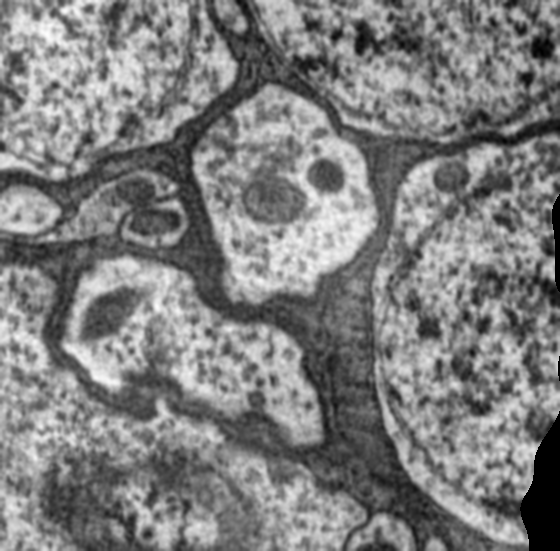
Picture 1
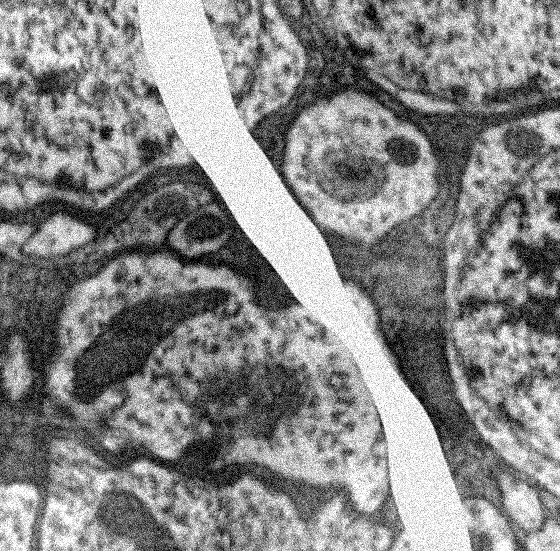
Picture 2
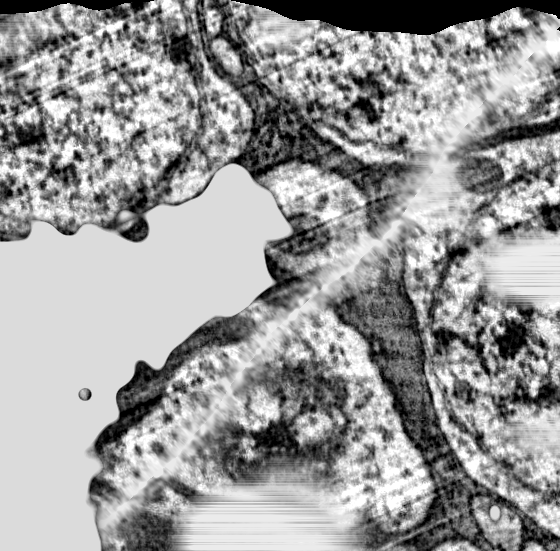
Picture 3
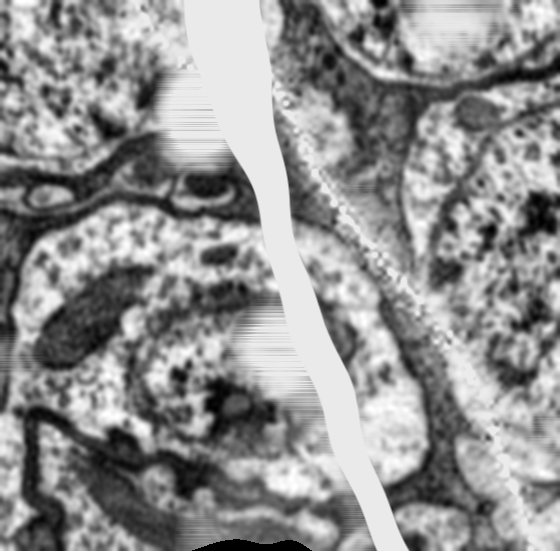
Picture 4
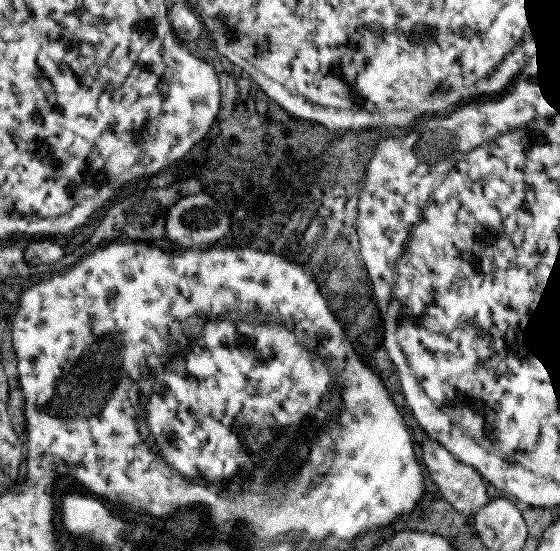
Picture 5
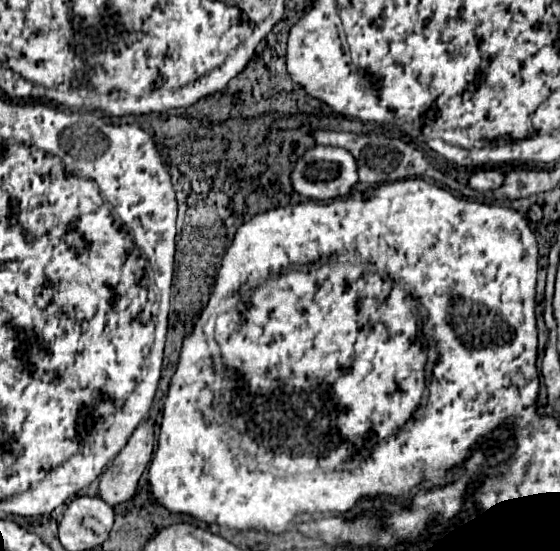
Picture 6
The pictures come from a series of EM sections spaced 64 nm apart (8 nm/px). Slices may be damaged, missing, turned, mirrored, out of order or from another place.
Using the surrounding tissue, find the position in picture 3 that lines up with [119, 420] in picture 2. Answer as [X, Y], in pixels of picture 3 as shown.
[140, 456]

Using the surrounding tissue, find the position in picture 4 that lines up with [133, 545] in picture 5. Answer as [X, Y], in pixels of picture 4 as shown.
[104, 496]

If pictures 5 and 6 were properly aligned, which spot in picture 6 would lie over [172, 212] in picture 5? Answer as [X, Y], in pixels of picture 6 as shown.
[356, 163]

